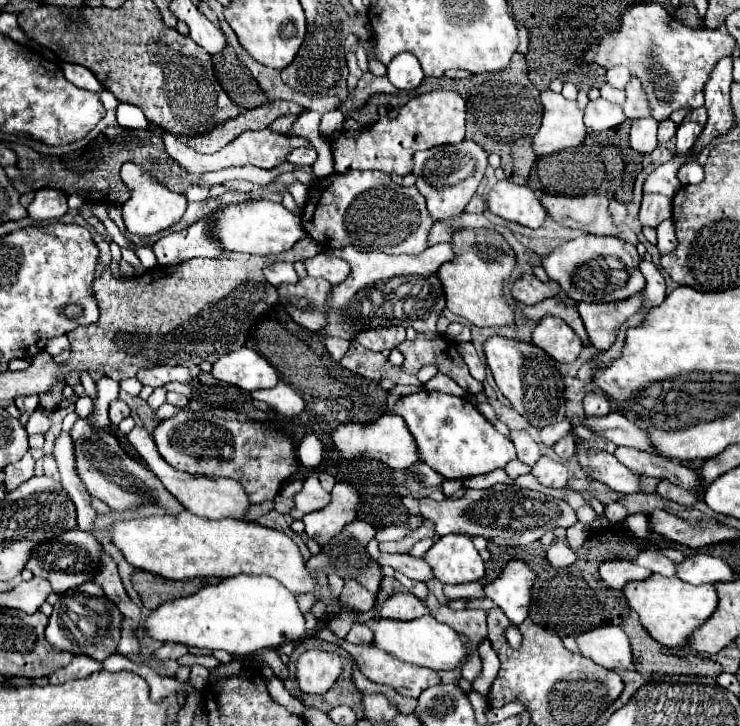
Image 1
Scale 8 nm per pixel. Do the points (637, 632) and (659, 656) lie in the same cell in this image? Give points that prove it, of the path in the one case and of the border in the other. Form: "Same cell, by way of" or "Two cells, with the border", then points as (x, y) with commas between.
Same cell, by way of (649, 646)

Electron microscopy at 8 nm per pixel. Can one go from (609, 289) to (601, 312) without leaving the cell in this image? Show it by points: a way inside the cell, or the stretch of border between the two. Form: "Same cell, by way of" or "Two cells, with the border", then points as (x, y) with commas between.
Two cells, with the border (578, 304), (582, 302), (616, 303), (643, 292)

